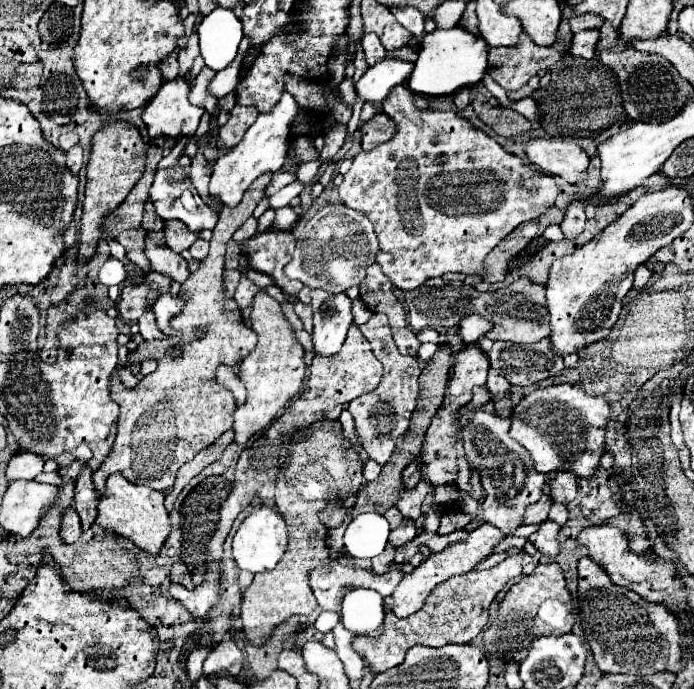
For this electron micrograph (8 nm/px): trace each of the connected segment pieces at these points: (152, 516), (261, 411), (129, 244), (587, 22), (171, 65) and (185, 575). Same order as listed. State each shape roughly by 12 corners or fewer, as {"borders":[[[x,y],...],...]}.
{"borders":[[[115,473],[95,523],[159,553],[171,531],[163,493]],[[253,297],[259,343],[239,365],[247,401],[233,441],[247,445],[299,393],[303,347],[279,301]],[[141,227],[123,231],[115,239],[127,257],[148,272],[145,257],[146,231]],[[581,15],[571,19],[571,31],[603,27],[597,15]],[[171,53],[161,63],[165,79],[175,79],[179,75],[177,53]],[[183,561],[173,563],[171,581],[187,589],[195,587]]]}

